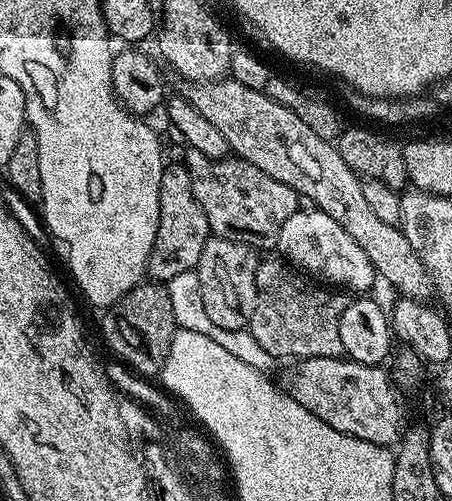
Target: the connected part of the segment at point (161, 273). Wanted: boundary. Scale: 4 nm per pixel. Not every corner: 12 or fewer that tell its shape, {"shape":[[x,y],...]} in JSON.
{"shape":[[165,165],[147,277],[191,275],[209,236],[190,172]]}

